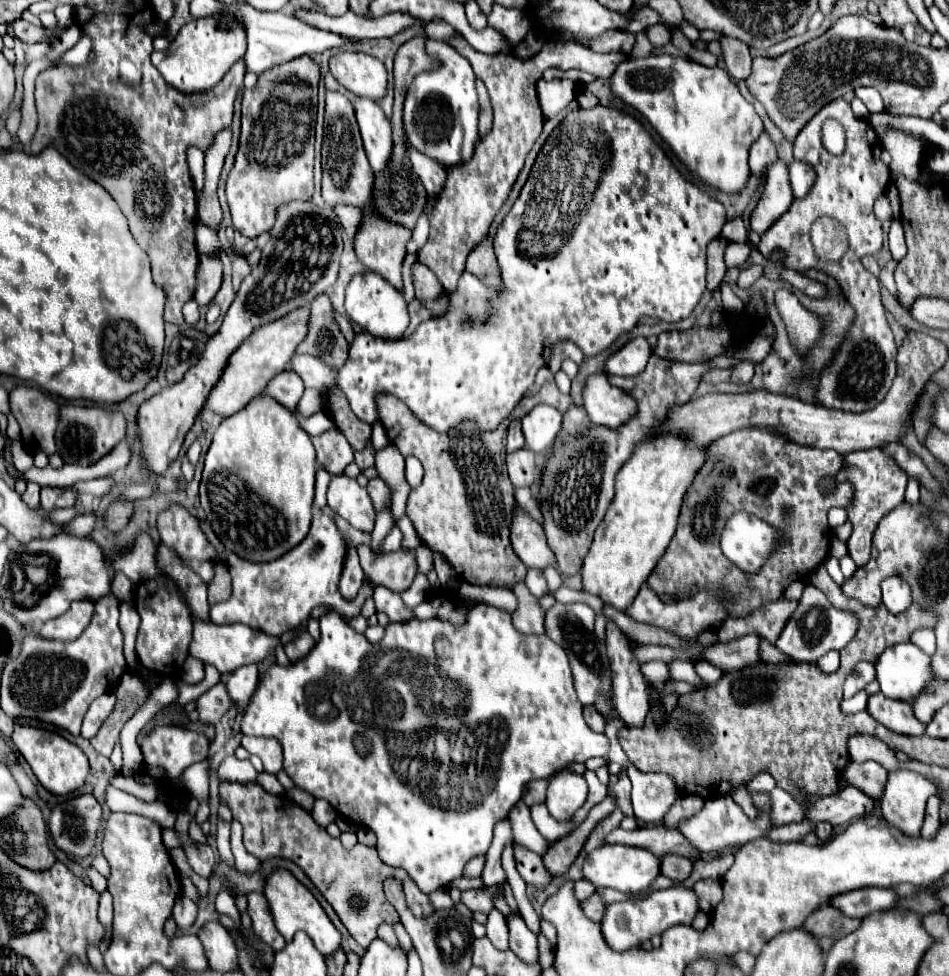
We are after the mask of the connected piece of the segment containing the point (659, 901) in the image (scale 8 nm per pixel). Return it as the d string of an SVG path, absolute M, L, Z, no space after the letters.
M674 885L668 889L652 891L650 895L640 899L630 897L620 903L610 903L606 907L606 917L602 917L600 921L600 927L610 949L626 951L630 947L640 947L640 943L652 939L654 935L662 935L666 929L674 925L690 927L698 913L700 913L700 907L698 907L698 897L694 895L694 891L682 885Z

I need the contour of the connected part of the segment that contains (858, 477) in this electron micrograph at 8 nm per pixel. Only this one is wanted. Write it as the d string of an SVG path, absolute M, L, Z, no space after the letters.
M880 449L874 451L852 451L850 455L844 455L844 467L838 473L840 481L848 481L854 487L854 499L846 507L848 519L854 525L854 531L848 539L848 555L856 561L858 567L862 567L870 559L870 541L872 533L890 509L898 507L904 501L904 491L906 491L906 481L908 477L894 465L894 461L884 455Z

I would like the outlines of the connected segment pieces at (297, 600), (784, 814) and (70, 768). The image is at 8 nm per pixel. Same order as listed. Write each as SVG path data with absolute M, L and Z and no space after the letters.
M316 509L310 531L304 541L292 547L292 551L284 553L282 557L268 563L250 563L232 553L228 557L232 575L232 595L228 601L210 607L210 620L214 623L238 621L270 635L282 635L294 629L296 625L304 623L316 607L334 607L346 619L358 617L364 601L372 597L374 587L364 581L362 591L358 591L354 601L342 599L342 593L338 591L338 579L346 557L346 547L348 541L338 533L334 521Z
M776 787L772 791L772 819L776 825L802 821L802 815L806 815L808 805L796 801L788 791Z
M16 723L14 733L12 733L12 743L22 753L22 757L28 761L28 765L32 767L38 781L54 795L68 795L84 785L88 769L90 769L88 757L76 743L64 739L56 731L48 731L44 727L36 727L36 725Z

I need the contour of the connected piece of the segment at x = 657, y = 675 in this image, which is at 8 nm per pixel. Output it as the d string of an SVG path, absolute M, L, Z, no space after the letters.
M650 661L650 663L642 663L640 665L640 669L642 669L642 675L658 689L658 687L662 687L662 683L664 683L664 679L668 677L668 669L666 669L666 665L662 663L662 661Z

